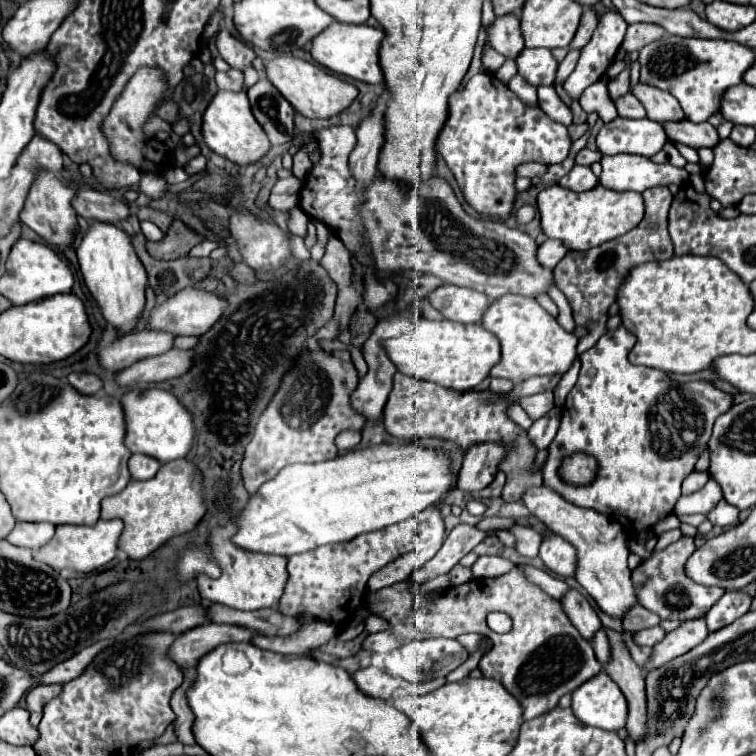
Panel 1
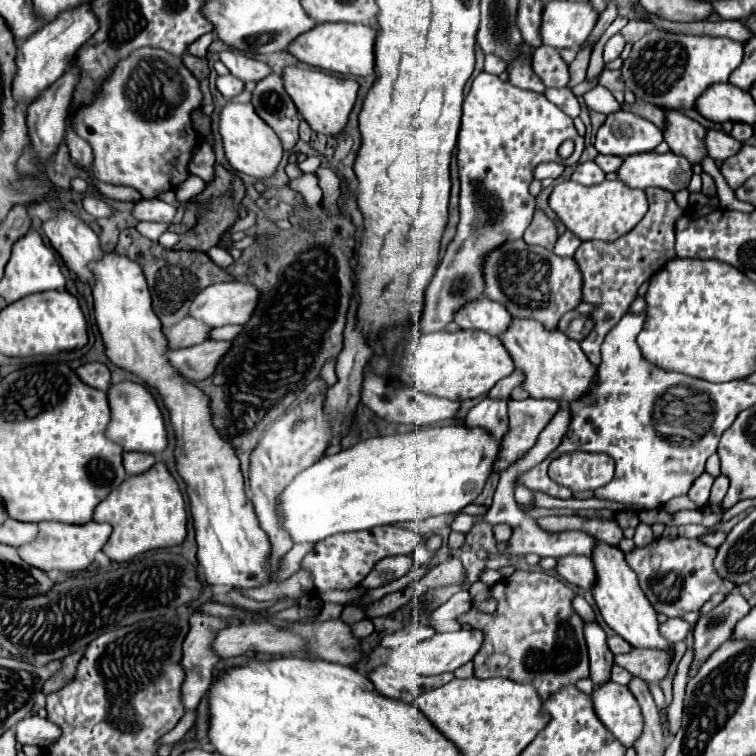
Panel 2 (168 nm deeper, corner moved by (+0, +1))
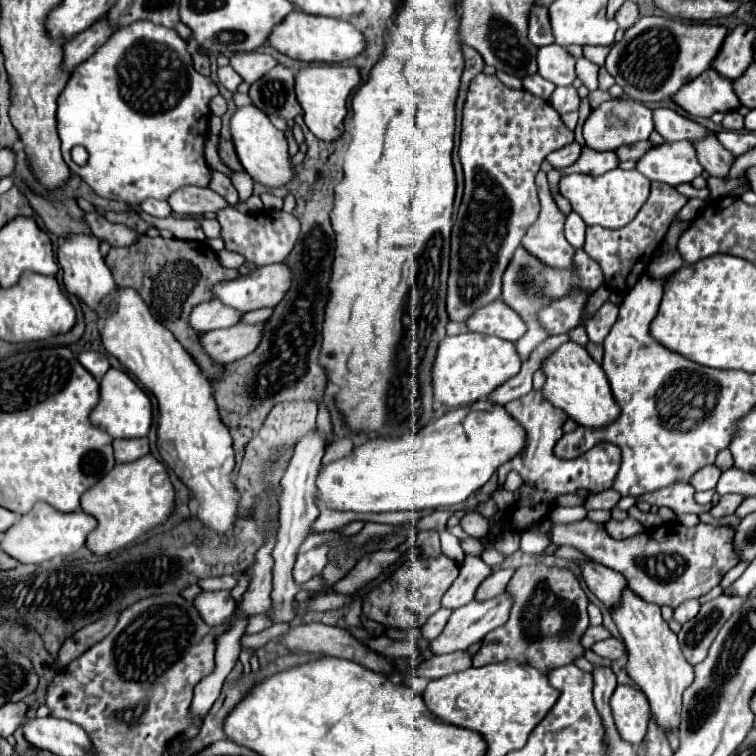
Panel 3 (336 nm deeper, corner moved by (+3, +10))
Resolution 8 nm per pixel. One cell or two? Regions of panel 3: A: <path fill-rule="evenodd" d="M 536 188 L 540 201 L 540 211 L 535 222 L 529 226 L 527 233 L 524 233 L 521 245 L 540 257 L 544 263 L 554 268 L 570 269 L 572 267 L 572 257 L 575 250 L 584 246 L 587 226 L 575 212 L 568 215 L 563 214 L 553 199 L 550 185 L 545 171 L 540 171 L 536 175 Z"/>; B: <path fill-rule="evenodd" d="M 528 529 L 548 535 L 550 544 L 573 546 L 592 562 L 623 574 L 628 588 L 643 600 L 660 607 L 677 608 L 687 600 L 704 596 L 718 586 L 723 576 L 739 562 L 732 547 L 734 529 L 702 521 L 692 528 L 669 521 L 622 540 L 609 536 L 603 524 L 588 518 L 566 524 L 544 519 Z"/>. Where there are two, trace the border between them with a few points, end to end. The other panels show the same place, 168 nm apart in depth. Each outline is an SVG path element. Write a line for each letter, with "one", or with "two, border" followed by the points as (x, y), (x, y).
A: two, border (566, 215), (563, 224), (563, 234), (576, 248)
B: one

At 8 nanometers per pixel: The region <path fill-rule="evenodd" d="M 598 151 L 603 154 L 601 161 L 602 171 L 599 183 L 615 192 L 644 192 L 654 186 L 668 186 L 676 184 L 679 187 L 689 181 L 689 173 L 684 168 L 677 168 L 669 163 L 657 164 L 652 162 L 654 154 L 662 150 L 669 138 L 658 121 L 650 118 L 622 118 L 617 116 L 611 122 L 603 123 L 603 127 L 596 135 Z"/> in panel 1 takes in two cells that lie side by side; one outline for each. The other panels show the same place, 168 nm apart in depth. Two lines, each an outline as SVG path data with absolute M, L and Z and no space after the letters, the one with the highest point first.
M622 118L603 123L596 135L598 151L603 155L630 154L652 158L669 138L658 121L650 118Z
M630 154L603 155L599 162L602 171L599 183L615 192L644 192L654 186L676 184L679 187L689 181L689 173L669 163L657 164L645 156Z

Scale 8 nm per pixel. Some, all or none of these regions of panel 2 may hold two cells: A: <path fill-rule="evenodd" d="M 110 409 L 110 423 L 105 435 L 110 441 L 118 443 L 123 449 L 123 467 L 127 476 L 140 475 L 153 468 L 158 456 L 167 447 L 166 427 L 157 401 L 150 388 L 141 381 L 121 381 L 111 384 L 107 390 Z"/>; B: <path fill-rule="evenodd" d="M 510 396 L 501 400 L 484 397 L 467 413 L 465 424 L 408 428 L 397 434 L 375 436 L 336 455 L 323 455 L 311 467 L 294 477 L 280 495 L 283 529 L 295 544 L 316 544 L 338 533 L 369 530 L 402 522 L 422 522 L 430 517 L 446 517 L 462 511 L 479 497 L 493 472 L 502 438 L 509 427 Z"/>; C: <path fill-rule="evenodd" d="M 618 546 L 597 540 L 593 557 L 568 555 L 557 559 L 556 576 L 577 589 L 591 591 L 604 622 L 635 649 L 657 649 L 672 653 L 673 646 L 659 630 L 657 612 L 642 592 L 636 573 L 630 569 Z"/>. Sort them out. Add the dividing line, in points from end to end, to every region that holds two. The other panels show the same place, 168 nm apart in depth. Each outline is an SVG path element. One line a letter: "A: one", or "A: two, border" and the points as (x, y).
A: two, border (123, 452), (135, 450), (150, 452), (157, 456)
B: two, border (465, 424), (485, 428), (500, 442)
C: two, border (592, 558), (594, 583), (591, 590)

